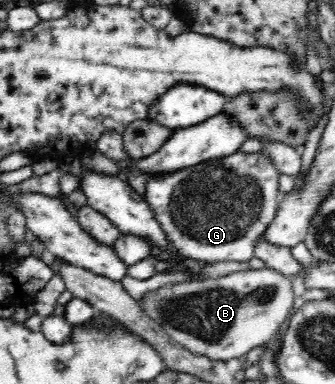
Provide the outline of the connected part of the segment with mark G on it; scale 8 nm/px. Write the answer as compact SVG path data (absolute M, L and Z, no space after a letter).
M239 150L229 156L205 160L183 170L164 175L145 175L146 192L141 197L149 204L149 210L159 222L159 229L163 230L169 252L172 248L175 254L198 265L226 260L247 262L254 257L253 242L265 232L267 224L275 216L280 196L280 175L271 158L262 150Z

